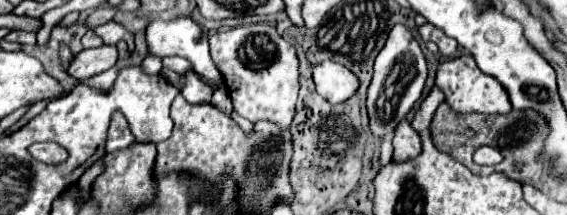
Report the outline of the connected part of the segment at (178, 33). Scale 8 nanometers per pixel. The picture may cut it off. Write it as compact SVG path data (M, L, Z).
M154 19L146 29L146 41L152 55L180 55L192 61L194 69L218 83L220 71L210 57L209 42L192 19Z

